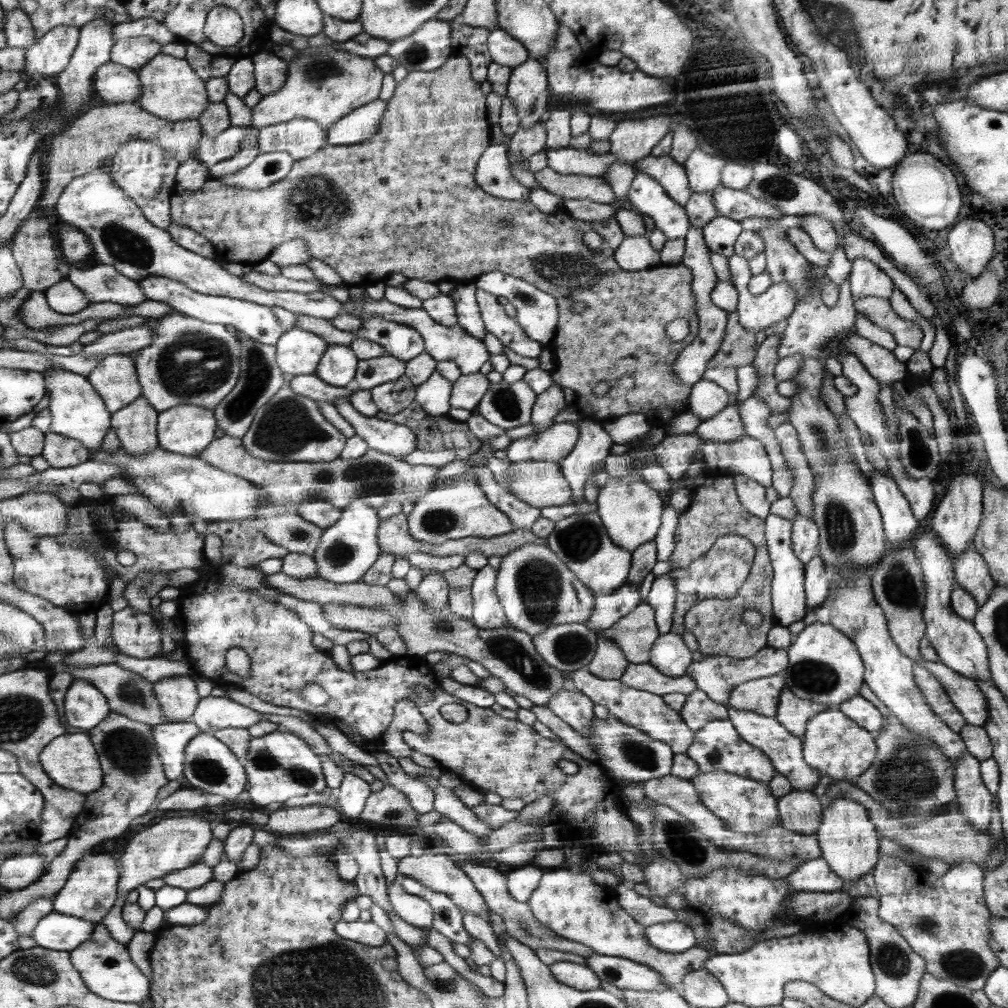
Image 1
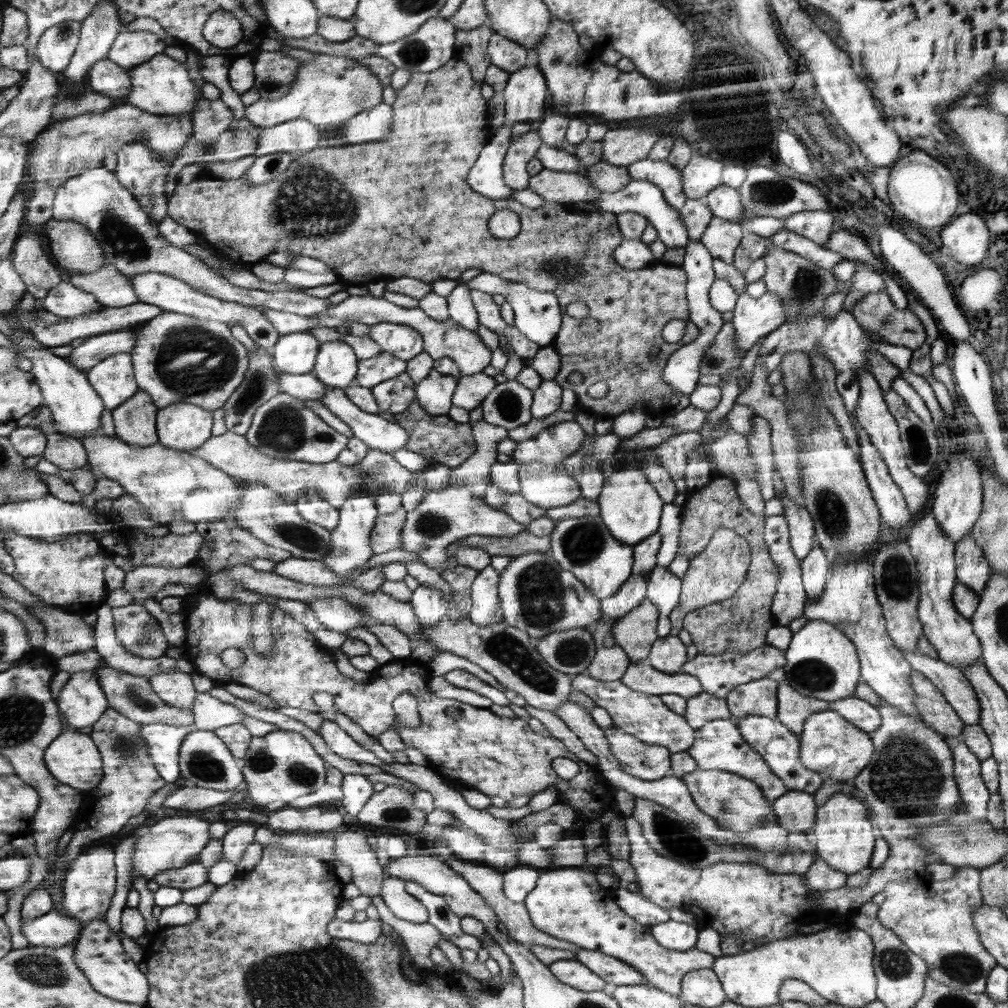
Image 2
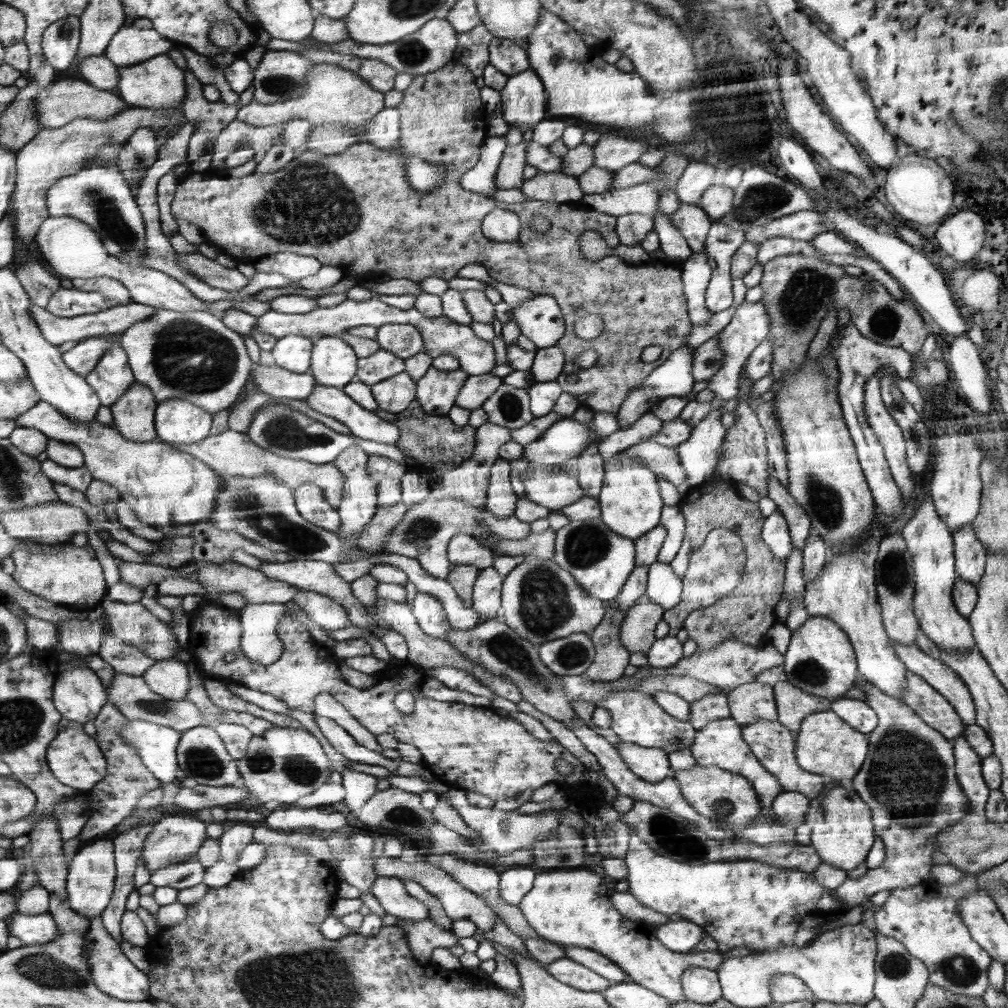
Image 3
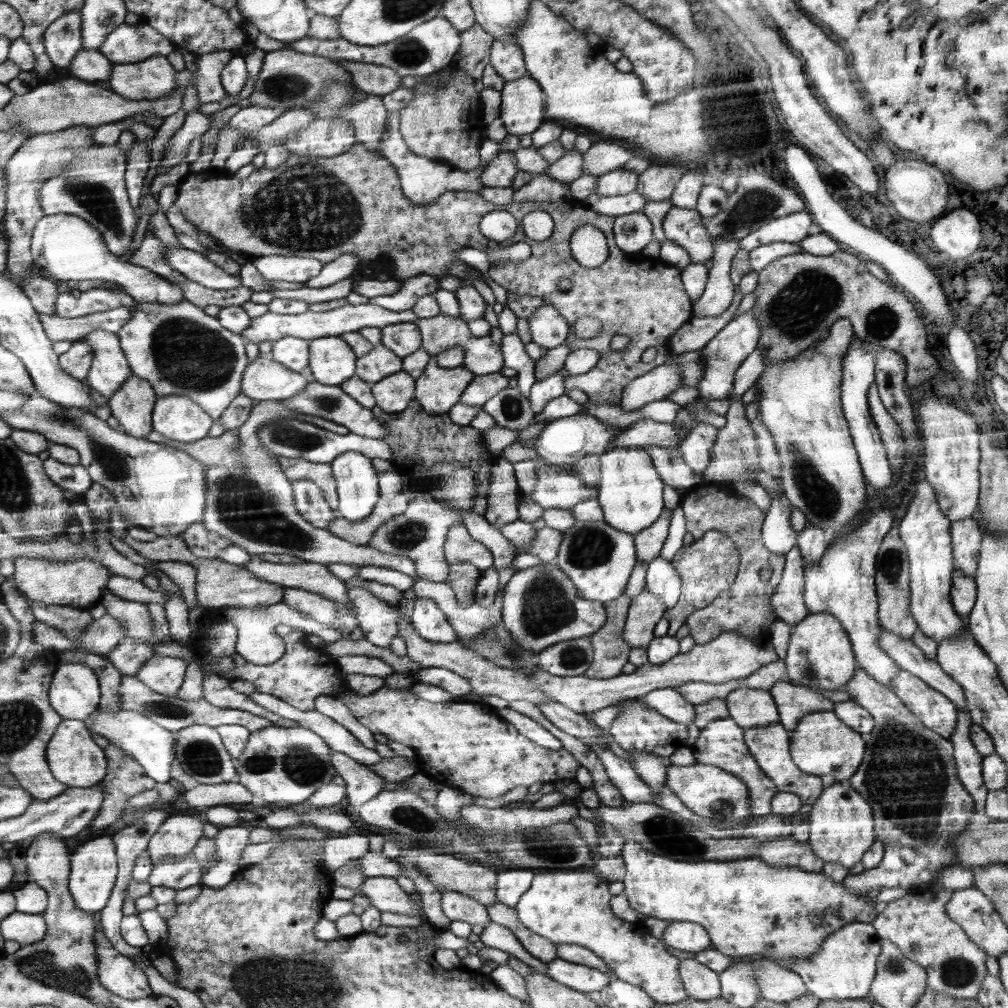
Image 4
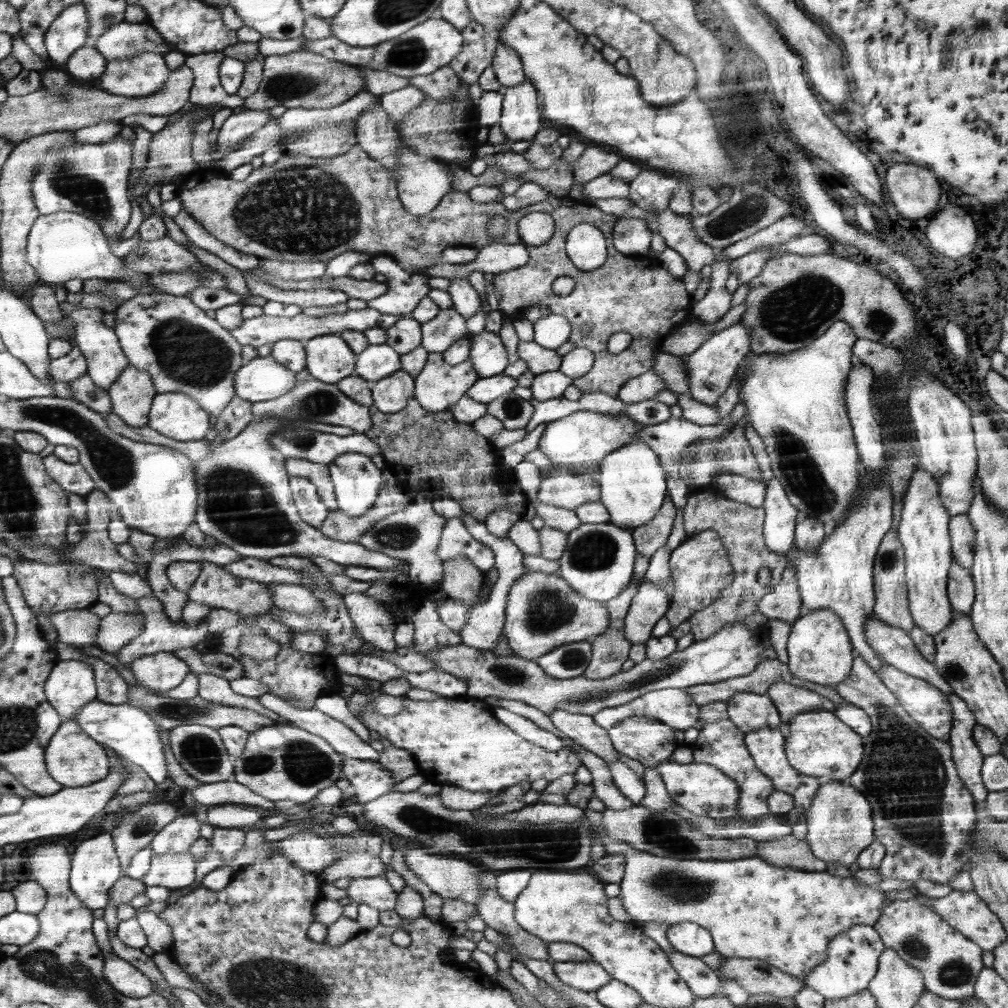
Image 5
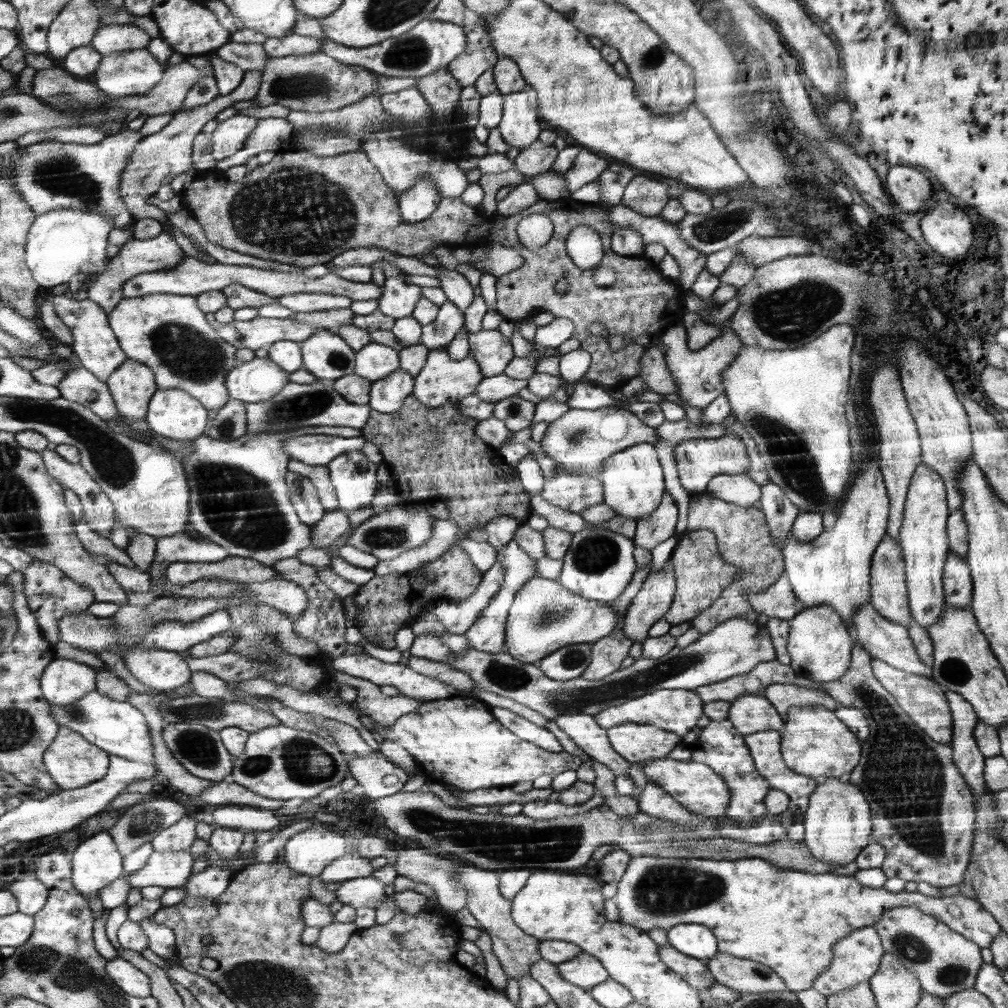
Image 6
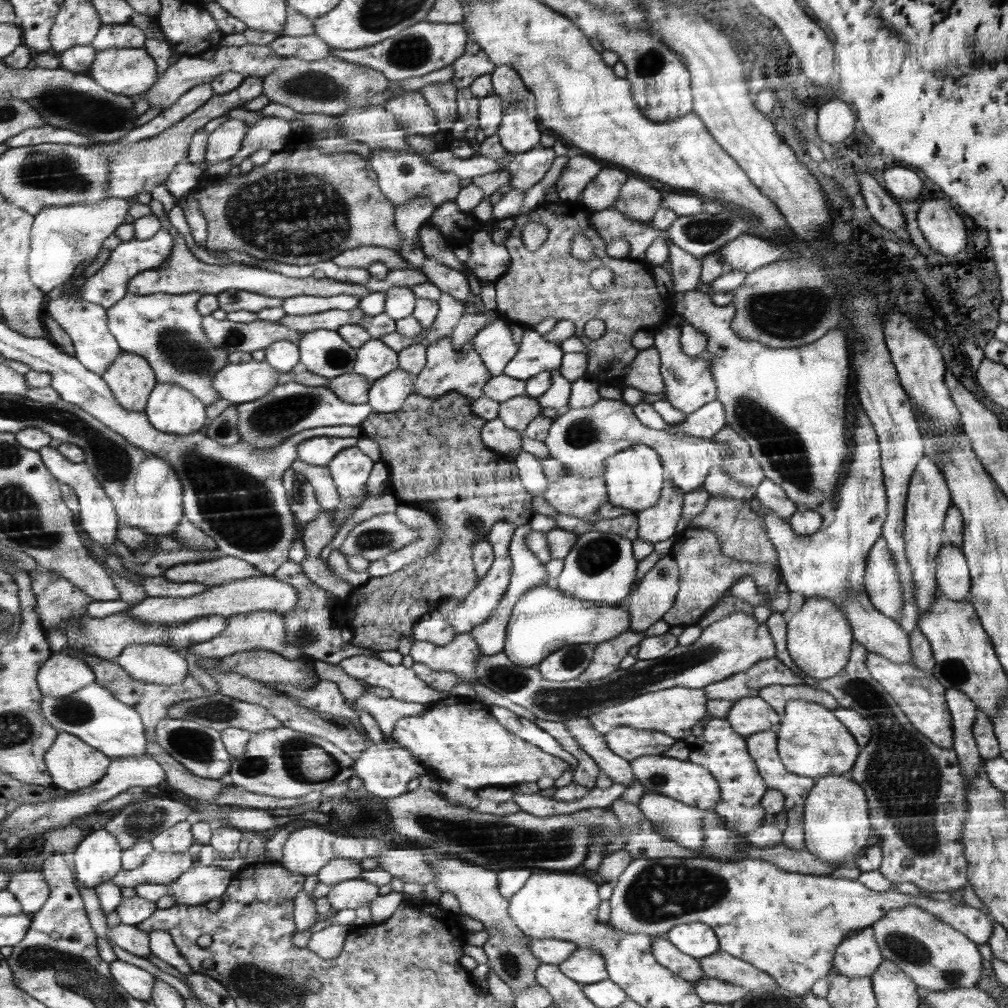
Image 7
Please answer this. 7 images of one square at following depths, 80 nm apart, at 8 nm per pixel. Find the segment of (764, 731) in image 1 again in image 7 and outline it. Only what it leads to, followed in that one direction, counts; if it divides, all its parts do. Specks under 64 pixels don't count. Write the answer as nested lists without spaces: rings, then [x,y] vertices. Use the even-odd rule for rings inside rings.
[[[768,729],[761,733],[745,737],[745,739],[747,742],[747,751],[754,759],[756,768],[762,774],[768,787],[770,789],[779,790],[785,796],[783,811],[784,814],[786,814],[787,826],[790,826],[790,828],[802,826],[804,824],[805,805],[808,794],[816,784],[816,779],[794,774],[787,769],[785,763],[781,761],[779,751],[777,750],[778,734],[776,733],[776,730]]]

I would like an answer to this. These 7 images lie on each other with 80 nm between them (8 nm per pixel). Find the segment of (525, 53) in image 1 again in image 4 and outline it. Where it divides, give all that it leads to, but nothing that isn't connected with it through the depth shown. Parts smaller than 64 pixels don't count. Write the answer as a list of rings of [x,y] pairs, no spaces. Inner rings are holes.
[[[495,39],[490,49],[490,65],[497,70],[505,82],[518,81],[528,71],[525,69],[525,55],[520,46]]]

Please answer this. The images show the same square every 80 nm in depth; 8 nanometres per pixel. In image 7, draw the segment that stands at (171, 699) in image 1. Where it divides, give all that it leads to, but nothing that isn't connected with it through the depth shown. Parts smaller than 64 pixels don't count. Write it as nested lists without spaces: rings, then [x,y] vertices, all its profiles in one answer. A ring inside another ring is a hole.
[[[128,645],[114,660],[136,680],[163,685],[184,681],[191,668],[183,654],[166,645]]]

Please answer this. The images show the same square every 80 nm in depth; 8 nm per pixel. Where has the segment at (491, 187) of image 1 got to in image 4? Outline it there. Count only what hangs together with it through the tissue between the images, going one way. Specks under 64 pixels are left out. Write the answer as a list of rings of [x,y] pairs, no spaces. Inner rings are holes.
[[[398,111],[389,112],[386,117],[386,129],[384,129],[384,137],[380,140],[378,151],[390,160],[397,173],[400,174],[401,189],[405,193],[405,197],[414,204],[429,204],[436,200],[440,194],[444,194],[447,190],[462,190],[466,192],[476,193],[480,187],[484,187],[479,179],[481,172],[490,166],[490,162],[494,162],[496,156],[500,154],[500,143],[489,141],[485,145],[485,154],[481,160],[482,167],[470,171],[462,171],[452,169],[448,164],[437,163],[431,159],[413,154],[404,143],[404,139],[400,133],[400,114]]]

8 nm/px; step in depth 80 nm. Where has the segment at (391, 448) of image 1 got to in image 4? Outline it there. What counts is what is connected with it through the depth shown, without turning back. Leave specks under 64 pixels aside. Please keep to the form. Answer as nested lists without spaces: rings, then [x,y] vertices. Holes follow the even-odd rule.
[[[312,380],[297,395],[285,398],[283,404],[292,410],[293,415],[297,413],[310,414],[332,420],[342,424],[342,426],[347,426],[350,431],[360,436],[382,440],[384,437],[389,436],[384,423],[378,422],[378,419],[374,418],[373,411],[364,408],[354,398],[348,396],[338,385],[332,386]]]

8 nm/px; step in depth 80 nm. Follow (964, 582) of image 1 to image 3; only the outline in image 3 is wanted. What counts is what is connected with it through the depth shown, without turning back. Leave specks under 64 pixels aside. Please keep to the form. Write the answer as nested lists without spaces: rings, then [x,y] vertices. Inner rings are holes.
[[[972,523],[954,531],[957,572],[961,580],[977,585],[986,570],[986,550],[978,540]]]

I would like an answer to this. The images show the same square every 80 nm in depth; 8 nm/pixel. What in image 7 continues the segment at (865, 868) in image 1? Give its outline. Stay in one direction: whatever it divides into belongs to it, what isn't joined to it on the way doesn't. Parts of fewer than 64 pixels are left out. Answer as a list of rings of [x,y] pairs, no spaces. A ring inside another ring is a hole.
[[[830,775],[816,780],[816,784],[808,794],[802,825],[805,848],[808,849],[808,852],[829,863],[842,863],[855,858],[862,848],[866,848],[866,838],[870,836],[872,820],[869,815],[869,806],[866,806],[864,791],[859,784],[854,784],[853,779],[848,780],[842,775]]]

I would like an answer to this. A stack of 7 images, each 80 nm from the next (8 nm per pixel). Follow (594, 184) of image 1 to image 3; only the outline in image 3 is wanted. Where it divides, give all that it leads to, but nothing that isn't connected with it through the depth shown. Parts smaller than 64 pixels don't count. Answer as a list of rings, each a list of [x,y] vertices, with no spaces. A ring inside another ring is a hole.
[[[559,171],[538,172],[533,178],[524,180],[519,189],[530,199],[574,205],[581,203],[585,195],[576,176],[566,176]]]

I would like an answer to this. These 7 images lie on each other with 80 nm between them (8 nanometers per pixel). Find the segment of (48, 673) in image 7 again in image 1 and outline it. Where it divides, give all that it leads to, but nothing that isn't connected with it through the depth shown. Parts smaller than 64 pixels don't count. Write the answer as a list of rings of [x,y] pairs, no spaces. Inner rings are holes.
[[[75,679],[65,699],[69,724],[90,732],[113,713],[110,700],[91,680]]]

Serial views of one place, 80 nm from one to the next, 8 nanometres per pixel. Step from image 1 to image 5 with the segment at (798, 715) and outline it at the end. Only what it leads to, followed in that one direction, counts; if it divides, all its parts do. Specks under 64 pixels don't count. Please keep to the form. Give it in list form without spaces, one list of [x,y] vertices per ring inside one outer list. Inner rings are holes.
[[[777,682],[776,685],[770,686],[768,694],[776,704],[784,724],[788,724],[798,714],[822,709],[834,712],[838,708],[822,691],[814,692],[788,682]]]

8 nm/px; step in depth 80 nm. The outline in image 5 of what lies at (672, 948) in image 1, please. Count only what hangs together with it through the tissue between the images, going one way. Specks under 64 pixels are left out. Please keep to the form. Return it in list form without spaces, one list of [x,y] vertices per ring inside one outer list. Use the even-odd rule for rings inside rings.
[[[683,922],[669,925],[667,938],[678,952],[704,958],[705,954],[713,953],[716,944],[710,931],[695,922]]]

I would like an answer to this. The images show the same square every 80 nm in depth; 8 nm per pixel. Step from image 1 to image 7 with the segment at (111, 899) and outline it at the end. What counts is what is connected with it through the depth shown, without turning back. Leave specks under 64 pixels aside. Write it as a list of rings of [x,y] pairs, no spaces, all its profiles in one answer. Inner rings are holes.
[[[102,827],[88,830],[80,847],[71,855],[75,860],[77,880],[88,888],[96,888],[113,880],[121,872],[121,857],[124,848],[117,842],[115,834]]]

